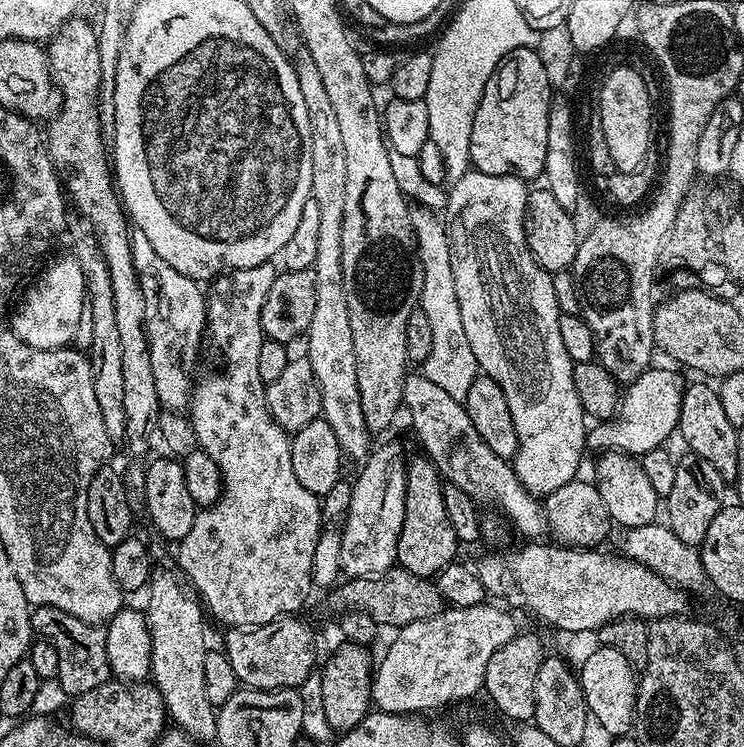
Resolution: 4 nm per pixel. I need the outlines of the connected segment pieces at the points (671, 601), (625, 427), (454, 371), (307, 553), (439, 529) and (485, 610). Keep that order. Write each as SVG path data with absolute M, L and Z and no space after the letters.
M530 542L528 546L518 548L516 550L510 550L508 552L500 552L504 550L498 550L496 554L488 554L484 558L480 559L479 562L475 563L476 573L482 581L483 588L487 595L502 596L506 598L510 603L516 606L522 606L532 613L536 614L540 619L548 622L550 625L564 631L564 632L593 632L599 631L604 625L617 620L623 616L635 616L643 620L649 619L660 619L666 616L681 615L685 610L687 597L685 593L678 588L673 587L672 584L668 584L660 575L654 574L648 568L642 566L640 563L636 563L633 560L625 556L606 556L600 554L597 549L582 549L573 548L567 545L555 544L547 542L548 544L540 544L544 542Z
M649 367L637 380L623 389L620 407L610 420L593 423L586 432L586 444L596 454L624 452L637 458L650 450L661 447L668 435L677 431L680 422L680 397L684 394L685 381L680 381L668 368Z
M419 206L412 208L410 222L414 226L416 249L424 271L418 308L426 314L431 331L430 358L426 358L422 374L441 390L446 390L450 398L462 402L466 394L470 394L470 386L474 386L478 365L474 350L470 350L470 342L466 339L466 329L462 327L462 310L458 306L458 293L454 290L454 270L450 266L450 242L446 224L435 211Z
M269 262L249 268L235 268L233 272L221 274L211 281L210 287L212 289L209 287L206 292L208 301L207 331L210 333L210 344L212 340L213 346L220 351L220 356L224 359L224 373L221 376L212 376L209 380L202 381L201 384L199 381L195 385L190 401L190 413L192 412L190 423L196 435L199 451L210 454L210 458L214 458L214 462L218 465L222 474L224 489L220 491L220 497L213 504L208 508L201 508L197 511L194 526L190 526L190 534L186 534L186 538L179 540L178 565L188 583L194 589L196 596L202 601L203 607L210 613L211 619L213 616L214 619L221 620L224 626L233 628L257 628L260 624L274 622L280 616L296 614L301 611L299 608L308 600L308 591L313 591L314 588L312 582L314 546L318 546L318 538L322 531L322 523L320 524L321 497L310 494L310 490L306 490L306 486L302 486L302 482L298 482L298 478L294 474L294 462L290 462L292 442L289 433L278 426L278 422L274 422L264 397L266 386L262 382L262 374L258 374L258 357L262 350L262 342L266 338L262 330L262 306L266 302L266 294L270 294L270 286L274 286L274 278L277 275L277 265Z
M423 454L408 460L406 474L406 518L402 518L402 534L398 538L396 564L410 570L410 574L434 578L447 564L457 559L458 541L454 526L446 514L446 502L442 498L445 481L432 461Z
M485 602L483 604L479 604L478 606L470 606L469 608L454 608L451 606L445 607L443 612L438 613L437 615L434 615L433 618L426 618L421 621L408 623L407 626L404 628L399 629L393 636L395 636L394 640L391 642L386 654L384 657L379 657L378 663L375 665L374 668L374 675L372 677L372 702L373 705L379 711L382 712L389 712L390 714L394 714L395 716L407 716L409 714L428 714L428 711L431 710L431 708L440 708L443 706L443 704L452 704L455 702L455 700L468 700L471 698L471 696L481 695L482 689L484 687L484 675L486 674L486 662L490 662L490 658L501 646L506 646L506 642L510 642L510 638L514 638L518 631L518 625L516 625L516 620L514 617L511 616L508 612L503 612L500 608L495 608L494 605L491 604L491 602Z

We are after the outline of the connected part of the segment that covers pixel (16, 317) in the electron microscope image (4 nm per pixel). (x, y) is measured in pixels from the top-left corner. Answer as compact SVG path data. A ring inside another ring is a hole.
M65 254L61 260L54 261L40 277L38 276L27 285L26 291L19 297L10 316L10 330L18 338L22 338L26 346L38 350L69 347L75 341L76 332L86 316L82 266L78 266L75 256Z

